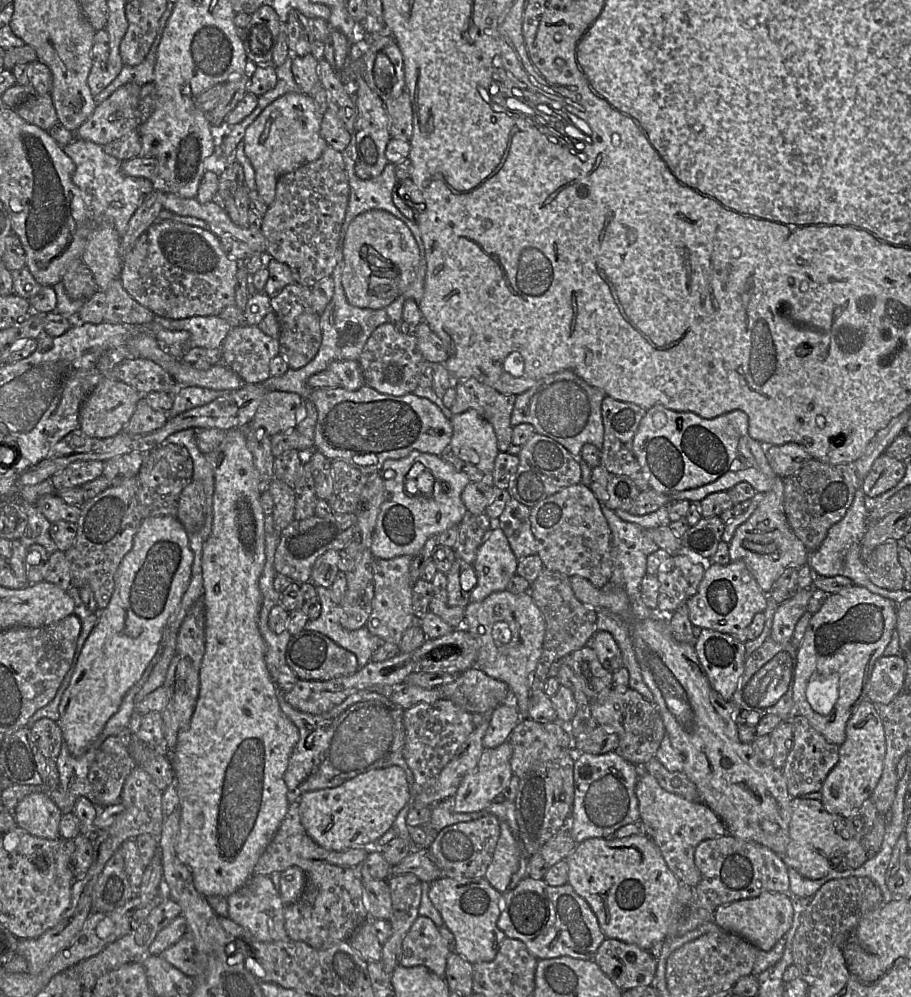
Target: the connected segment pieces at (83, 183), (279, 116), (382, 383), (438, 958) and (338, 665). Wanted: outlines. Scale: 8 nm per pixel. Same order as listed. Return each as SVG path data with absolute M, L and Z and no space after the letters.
M75 138L62 147L75 164L72 182L85 194L89 214L96 223L110 223L122 237L128 222L143 202L138 189L138 178L125 175L121 161L107 154L101 145Z
M287 93L267 106L247 127L243 138L244 152L255 171L256 191L268 207L275 199L278 179L316 161L327 148L328 144L321 136L321 118L322 116L316 110L313 97L304 93Z
M392 322L384 323L372 332L358 362L365 385L380 393L393 396L413 393L419 386L418 379L426 364L426 360L418 349L416 337L413 334L400 332Z
M418 916L402 943L400 966L424 966L444 979L447 958L451 953L434 922Z
M302 630L291 636L286 649L286 664L301 680L327 681L358 671L355 654L342 648L320 632Z

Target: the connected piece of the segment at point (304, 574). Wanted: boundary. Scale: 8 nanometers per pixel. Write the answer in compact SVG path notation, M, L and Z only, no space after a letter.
M330 513L325 517L312 516L304 520L294 519L281 533L274 557L277 574L289 577L294 583L302 585L311 582L312 567L318 557L328 550L342 551L353 540L356 532L355 513Z

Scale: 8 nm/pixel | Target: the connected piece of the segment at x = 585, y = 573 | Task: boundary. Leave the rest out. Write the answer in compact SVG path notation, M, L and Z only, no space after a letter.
M582 483L569 486L531 508L531 530L544 568L568 577L580 576L602 588L613 573L612 534L601 503Z

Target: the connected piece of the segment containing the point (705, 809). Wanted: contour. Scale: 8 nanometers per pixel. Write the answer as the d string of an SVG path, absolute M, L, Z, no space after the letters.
M644 770L637 781L635 793L646 835L656 843L675 876L681 882L695 887L701 880L701 873L694 861L696 847L704 840L727 835L726 826L707 805L688 801L666 791L653 775Z

